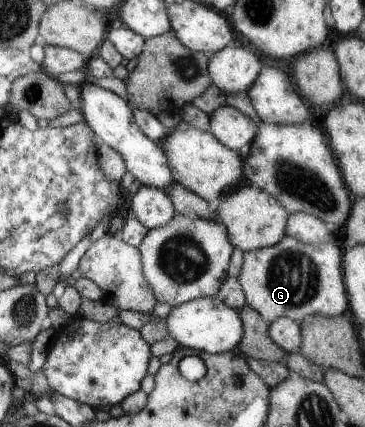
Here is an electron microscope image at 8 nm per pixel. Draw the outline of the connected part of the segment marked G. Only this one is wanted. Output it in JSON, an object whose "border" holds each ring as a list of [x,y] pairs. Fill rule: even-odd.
{"border":[[[285,235],[275,245],[246,252],[237,281],[247,306],[254,309],[266,324],[288,317],[301,323],[308,315],[333,317],[349,315],[349,302],[343,283],[342,254],[333,241],[309,245]]]}

